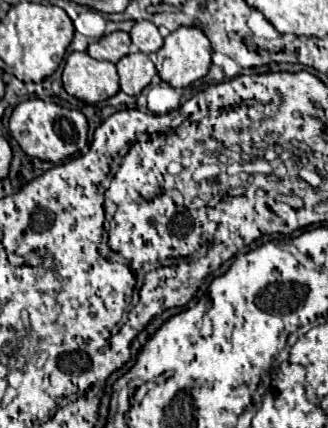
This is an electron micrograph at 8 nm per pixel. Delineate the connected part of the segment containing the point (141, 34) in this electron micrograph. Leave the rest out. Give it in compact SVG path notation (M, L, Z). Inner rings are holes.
M138 20L130 30L130 38L132 38L132 44L138 46L138 50L144 54L154 54L164 44L158 28L148 20Z

